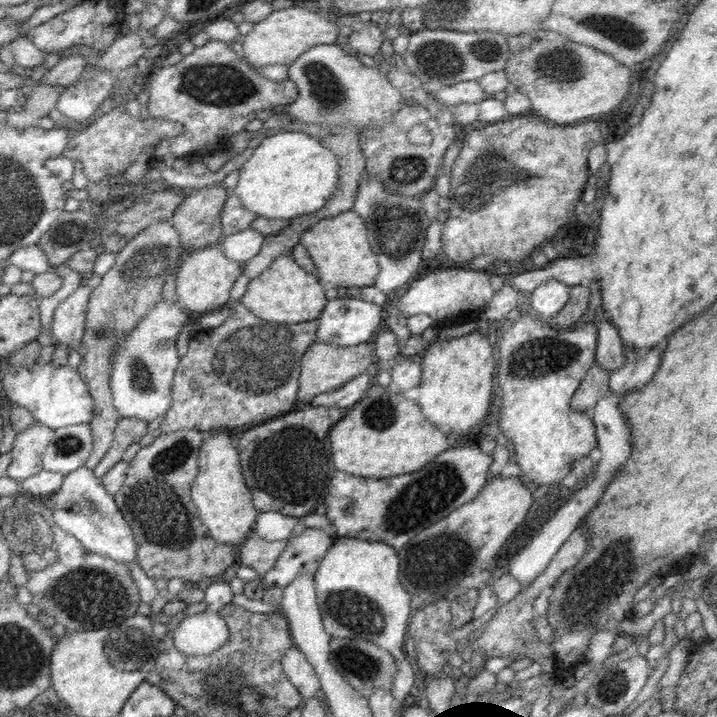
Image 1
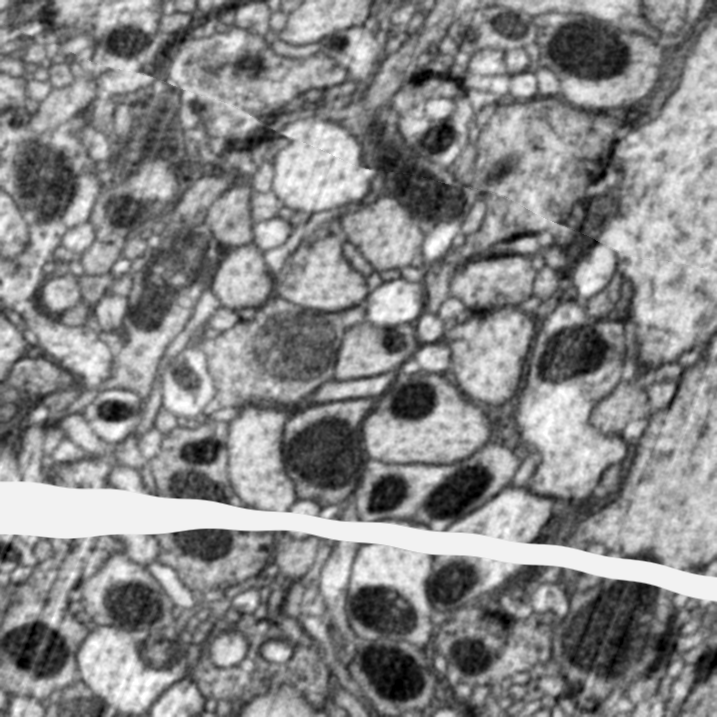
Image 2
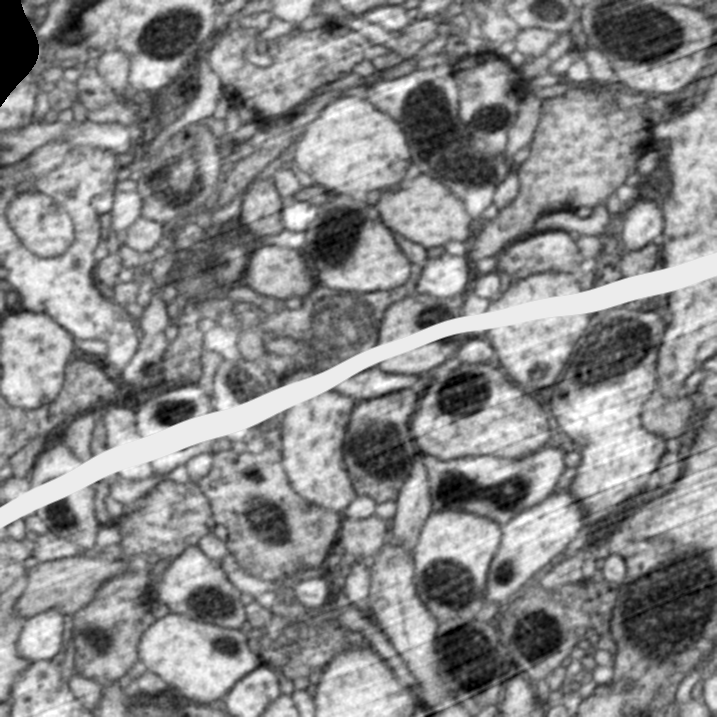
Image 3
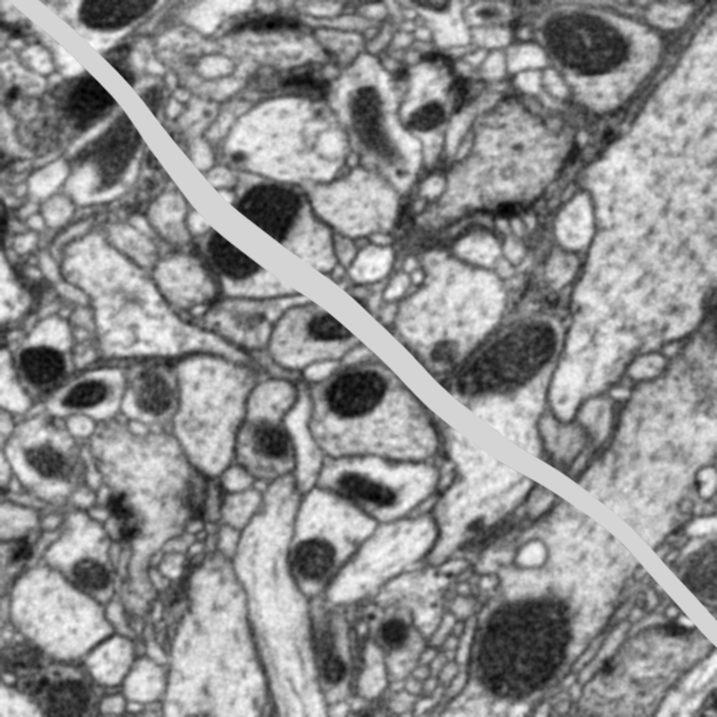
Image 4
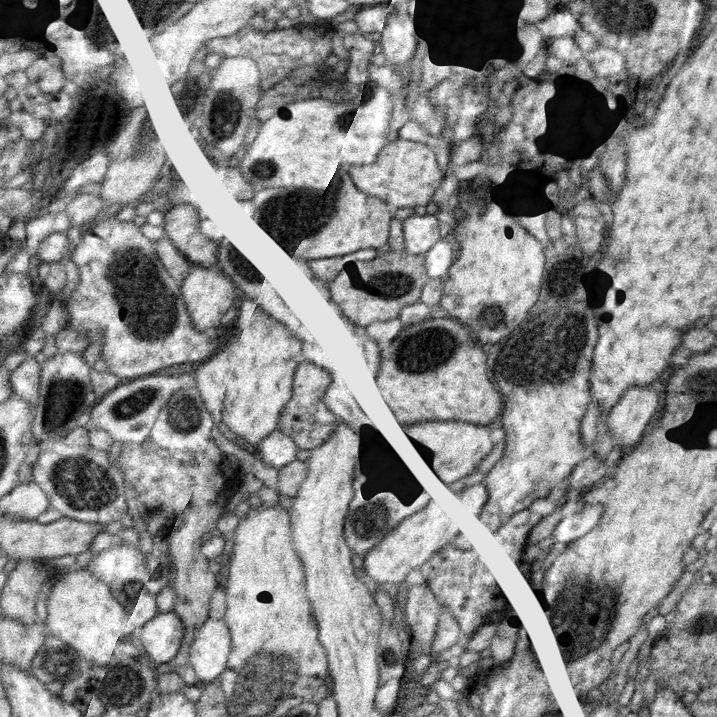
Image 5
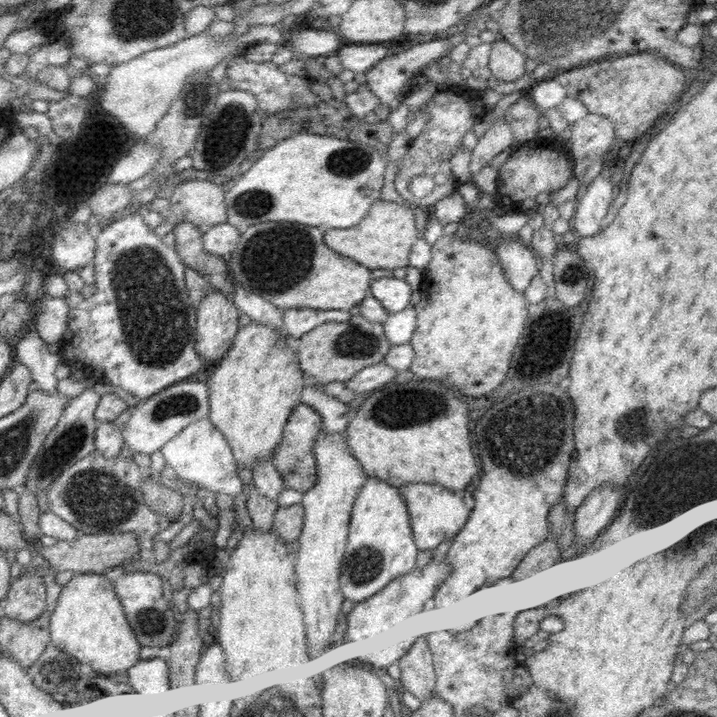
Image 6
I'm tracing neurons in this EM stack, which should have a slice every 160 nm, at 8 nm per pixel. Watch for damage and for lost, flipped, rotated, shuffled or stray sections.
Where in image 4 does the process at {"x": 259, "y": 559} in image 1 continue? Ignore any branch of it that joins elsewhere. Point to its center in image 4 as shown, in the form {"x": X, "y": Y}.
{"x": 236, "y": 509}

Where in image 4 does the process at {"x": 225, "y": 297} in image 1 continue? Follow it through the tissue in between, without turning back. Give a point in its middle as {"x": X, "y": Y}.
{"x": 184, "y": 281}

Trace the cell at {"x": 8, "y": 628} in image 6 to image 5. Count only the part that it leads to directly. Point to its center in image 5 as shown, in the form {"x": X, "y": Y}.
{"x": 16, "y": 643}

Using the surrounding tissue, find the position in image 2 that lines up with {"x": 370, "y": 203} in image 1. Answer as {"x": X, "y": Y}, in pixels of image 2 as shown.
{"x": 412, "y": 187}

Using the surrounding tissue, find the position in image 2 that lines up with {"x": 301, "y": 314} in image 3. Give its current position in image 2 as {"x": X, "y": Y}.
{"x": 258, "y": 332}

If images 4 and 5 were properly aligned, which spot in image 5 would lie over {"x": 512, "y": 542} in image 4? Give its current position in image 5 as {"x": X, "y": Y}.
{"x": 578, "y": 496}

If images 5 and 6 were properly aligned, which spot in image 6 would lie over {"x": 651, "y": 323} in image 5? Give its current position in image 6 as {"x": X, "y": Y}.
{"x": 638, "y": 394}

